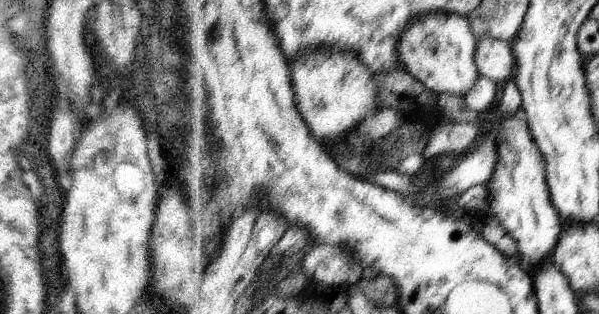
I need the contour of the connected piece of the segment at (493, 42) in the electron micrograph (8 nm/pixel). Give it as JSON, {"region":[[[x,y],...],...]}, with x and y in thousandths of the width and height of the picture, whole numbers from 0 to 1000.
{"region":[[[803,121],[795,146],[793,197],[803,239],[826,264],[856,252],[860,185],[853,137],[823,121]]]}

